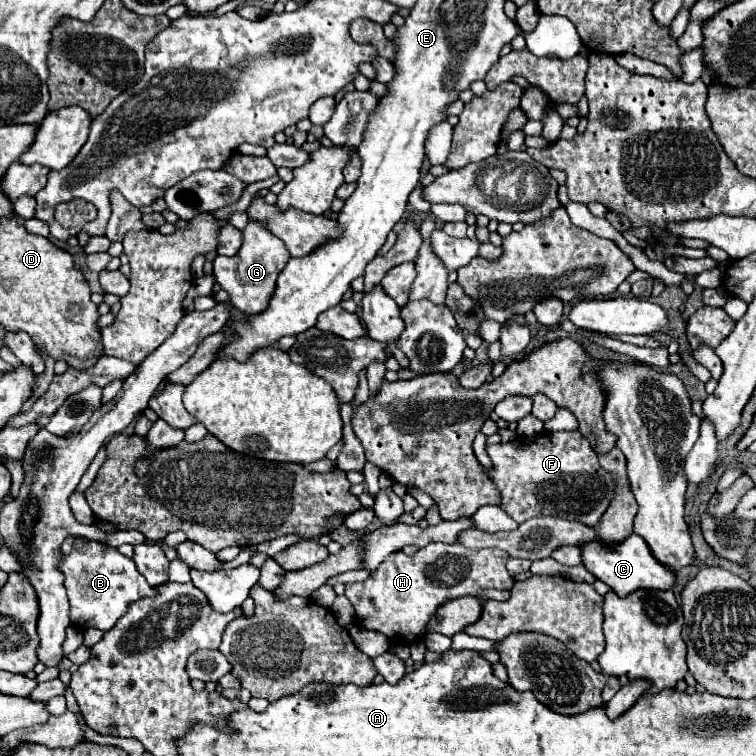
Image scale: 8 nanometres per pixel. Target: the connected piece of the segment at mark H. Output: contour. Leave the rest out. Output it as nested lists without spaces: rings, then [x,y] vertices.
[[[429,543],[413,557],[401,551],[391,553],[365,583],[347,583],[345,595],[357,611],[357,623],[363,629],[383,633],[393,645],[409,645],[427,633],[431,613],[443,601],[475,595],[479,589],[511,589],[513,579],[505,569],[509,555],[501,549],[465,549],[461,543]]]

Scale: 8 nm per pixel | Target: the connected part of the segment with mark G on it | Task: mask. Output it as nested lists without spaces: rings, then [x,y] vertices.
[[[249,221],[243,229],[243,245],[237,255],[221,257],[217,255],[213,261],[213,273],[221,289],[229,293],[229,303],[247,315],[263,313],[275,293],[277,277],[289,261],[289,251],[281,239],[277,239],[267,225],[261,221]]]

